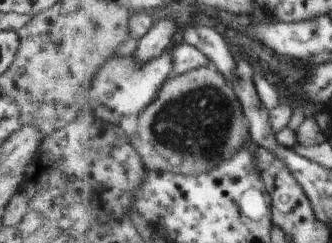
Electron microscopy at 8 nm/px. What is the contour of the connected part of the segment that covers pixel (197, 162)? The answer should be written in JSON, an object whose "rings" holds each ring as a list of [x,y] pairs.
{"rings":[[[204,67],[181,75],[175,74],[166,81],[156,100],[141,114],[137,130],[130,140],[147,161],[150,171],[198,176],[212,172],[222,164],[222,160],[234,158],[240,148],[255,142],[251,126],[244,125],[246,117],[249,119],[238,92],[226,88],[224,76],[215,67]]]}

